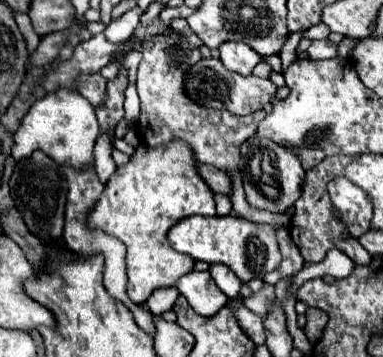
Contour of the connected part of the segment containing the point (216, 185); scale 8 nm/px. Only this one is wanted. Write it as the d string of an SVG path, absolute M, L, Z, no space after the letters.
M197 163L197 171L199 171L201 179L211 187L213 193L225 193L225 195L229 195L231 185L229 185L227 173L223 173L221 169L217 169L213 165L205 165L205 163Z

